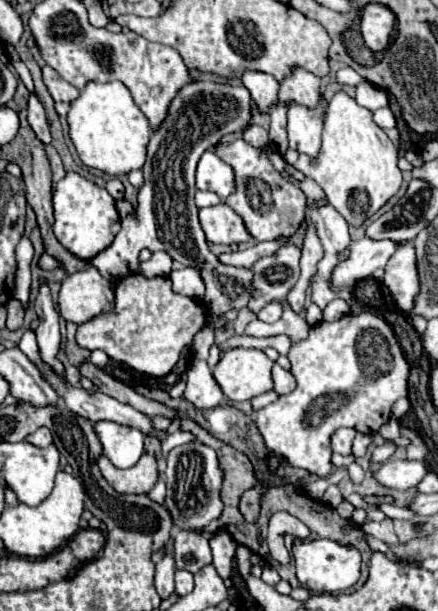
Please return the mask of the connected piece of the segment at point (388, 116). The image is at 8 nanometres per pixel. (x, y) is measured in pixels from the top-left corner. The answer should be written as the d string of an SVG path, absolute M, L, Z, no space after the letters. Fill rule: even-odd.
M383 107L383 109L373 111L373 119L375 119L375 123L379 127L387 127L387 129L395 127L395 117L393 117L393 113L391 113L389 107Z

